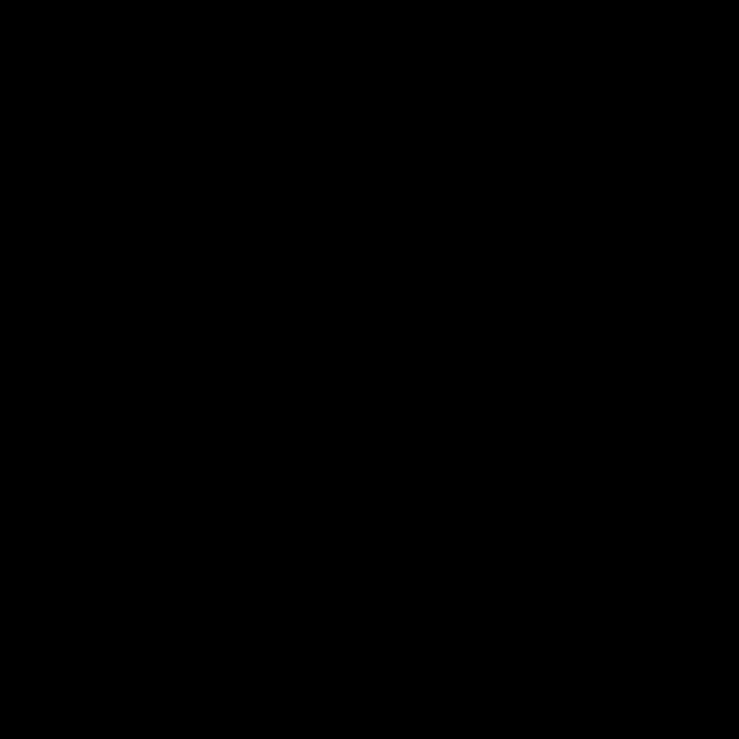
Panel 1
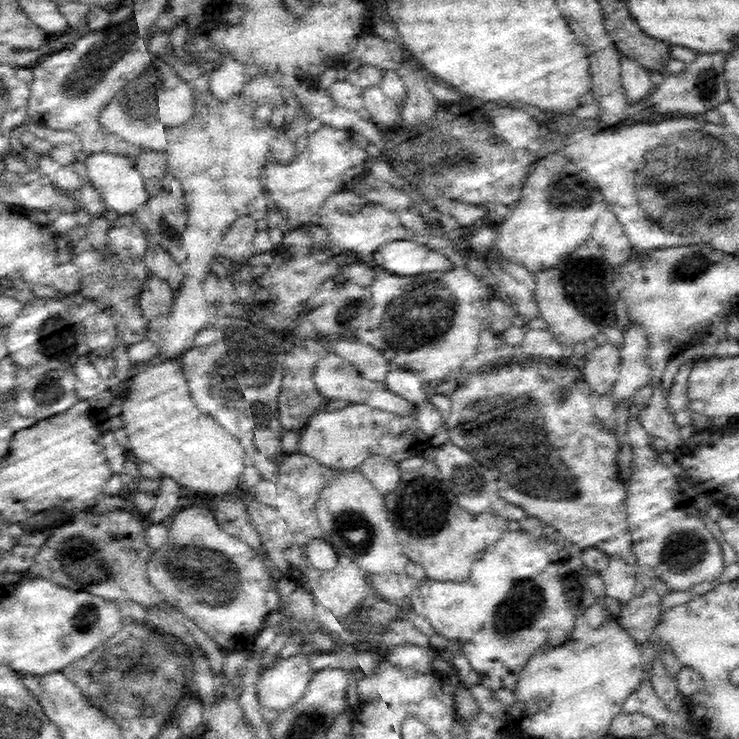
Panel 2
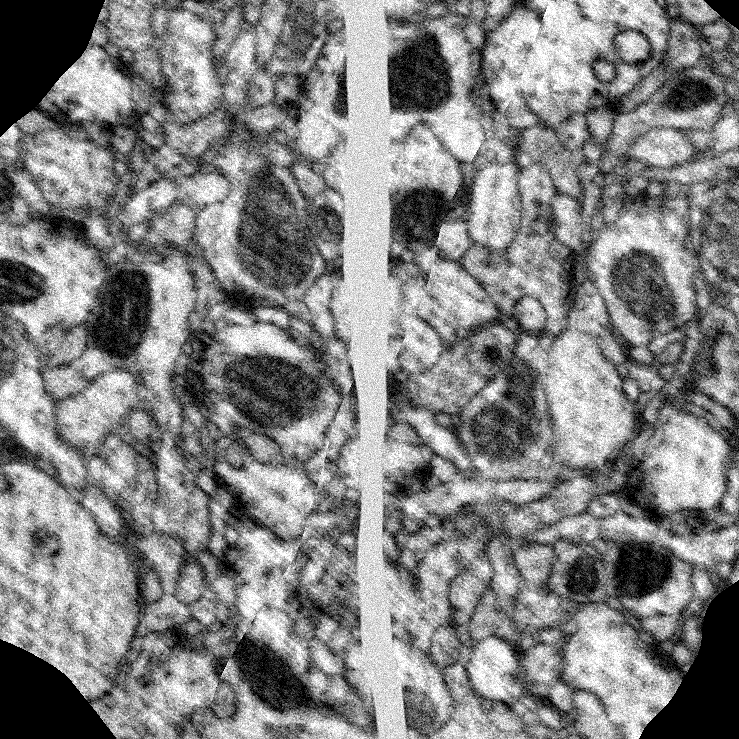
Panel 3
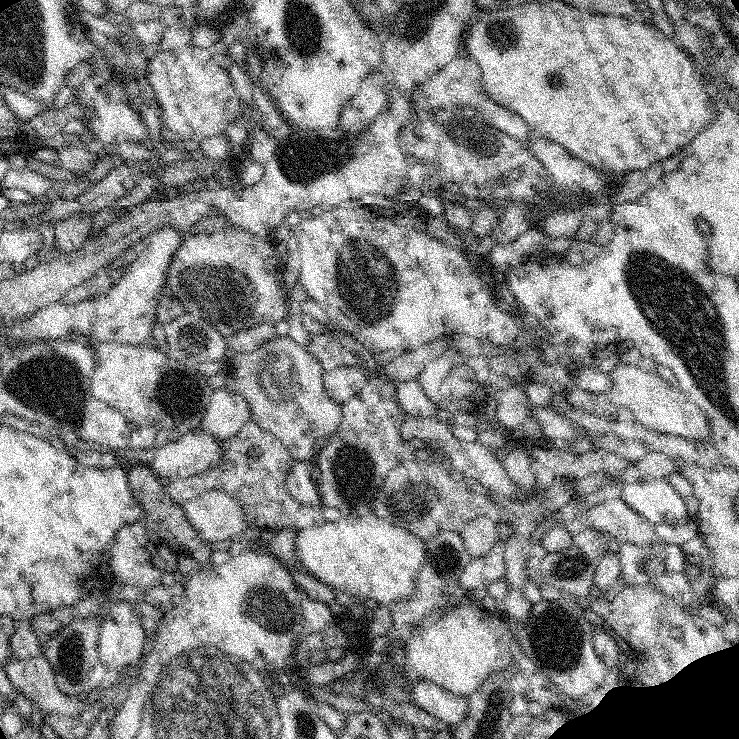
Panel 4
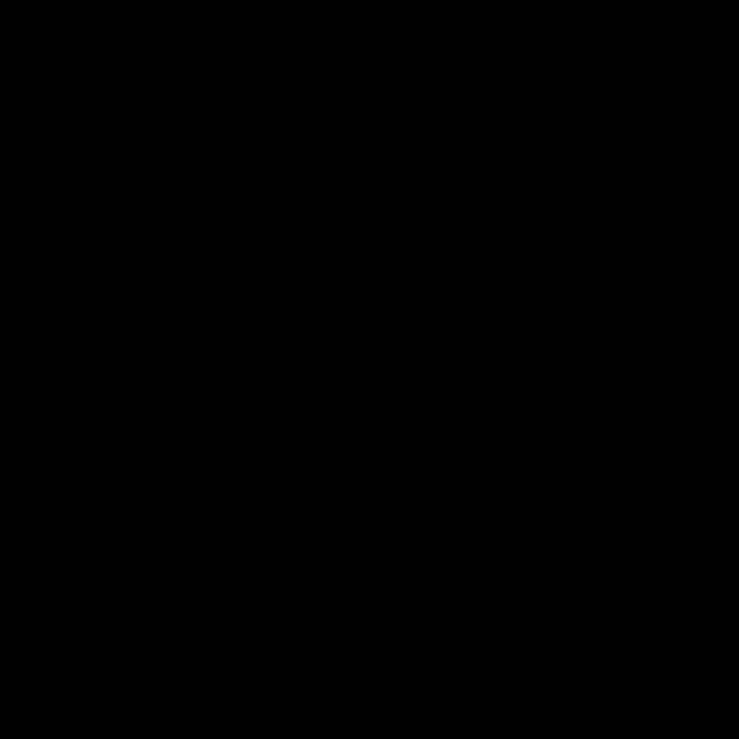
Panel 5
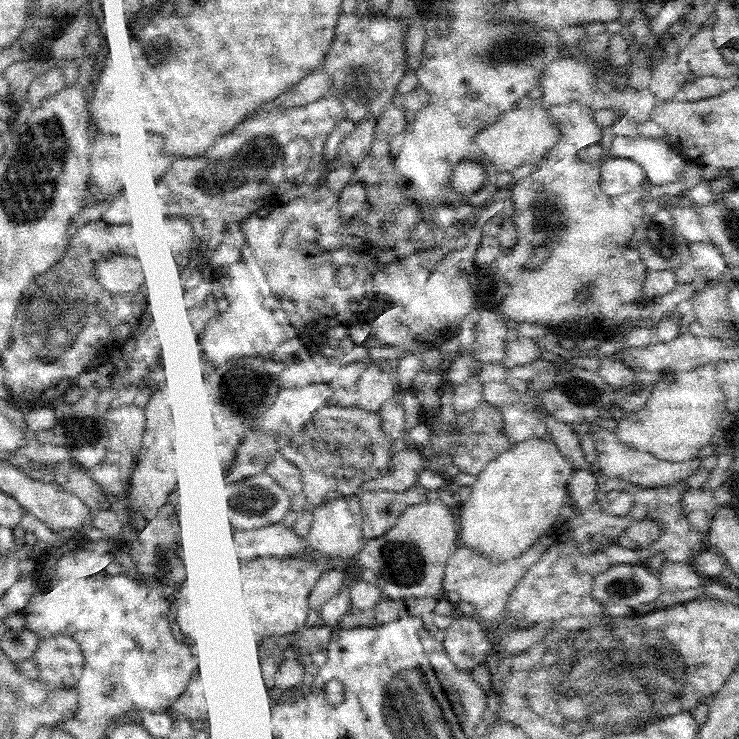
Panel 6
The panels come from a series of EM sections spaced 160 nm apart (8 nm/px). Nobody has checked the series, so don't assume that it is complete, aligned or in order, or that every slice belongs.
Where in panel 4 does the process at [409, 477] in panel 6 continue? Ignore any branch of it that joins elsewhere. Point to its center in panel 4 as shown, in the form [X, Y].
[298, 481]

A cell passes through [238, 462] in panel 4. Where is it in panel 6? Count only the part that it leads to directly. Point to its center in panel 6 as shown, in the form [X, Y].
[378, 512]

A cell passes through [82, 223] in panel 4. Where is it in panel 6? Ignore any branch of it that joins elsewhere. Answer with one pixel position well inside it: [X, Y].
[51, 504]

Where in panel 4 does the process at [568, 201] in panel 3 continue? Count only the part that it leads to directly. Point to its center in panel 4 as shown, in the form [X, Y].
[215, 514]

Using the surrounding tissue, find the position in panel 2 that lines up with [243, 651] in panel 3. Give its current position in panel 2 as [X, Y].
[293, 55]

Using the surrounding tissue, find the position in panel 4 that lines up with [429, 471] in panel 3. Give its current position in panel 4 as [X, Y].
[467, 421]

